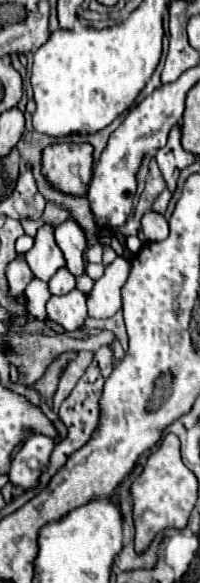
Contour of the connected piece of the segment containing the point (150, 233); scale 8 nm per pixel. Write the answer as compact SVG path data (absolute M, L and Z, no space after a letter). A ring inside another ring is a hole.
M150 210L142 216L140 222L142 222L142 234L148 242L158 242L168 236L168 220L164 218L164 214Z

